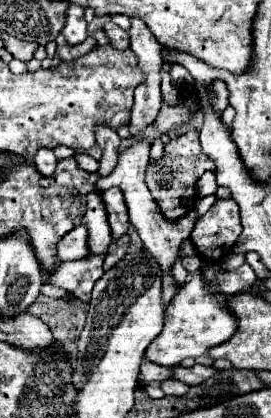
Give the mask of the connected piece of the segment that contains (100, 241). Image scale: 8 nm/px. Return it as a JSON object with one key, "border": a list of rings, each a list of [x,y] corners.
{"border":[[[90,191],[86,195],[86,201],[88,201],[88,211],[82,217],[82,223],[88,229],[88,251],[90,251],[90,255],[102,255],[102,253],[106,253],[108,245],[112,243],[108,213],[104,209],[100,191]]]}

